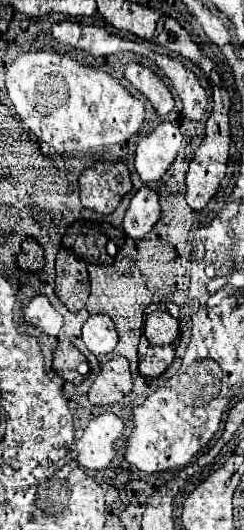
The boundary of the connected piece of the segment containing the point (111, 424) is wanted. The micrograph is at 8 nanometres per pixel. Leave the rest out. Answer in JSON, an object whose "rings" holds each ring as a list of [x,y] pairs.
{"rings":[[[102,414],[90,420],[88,428],[82,434],[78,460],[86,468],[106,468],[120,450],[124,440],[124,422],[114,414]]]}

